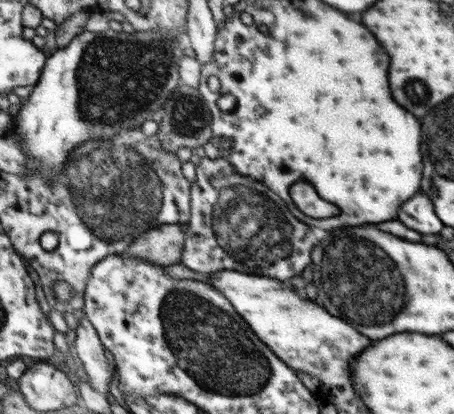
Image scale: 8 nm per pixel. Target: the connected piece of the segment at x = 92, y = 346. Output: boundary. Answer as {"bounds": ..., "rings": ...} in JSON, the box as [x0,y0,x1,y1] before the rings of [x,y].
{"bounds":[73,311,115,397],"rings":[[[83,311],[78,323],[80,325],[75,329],[76,340],[73,344],[77,351],[76,357],[80,359],[82,367],[88,374],[88,382],[91,387],[107,397],[110,393],[109,385],[115,367],[112,367],[105,357],[105,347],[97,335],[96,329],[90,324]]]}

